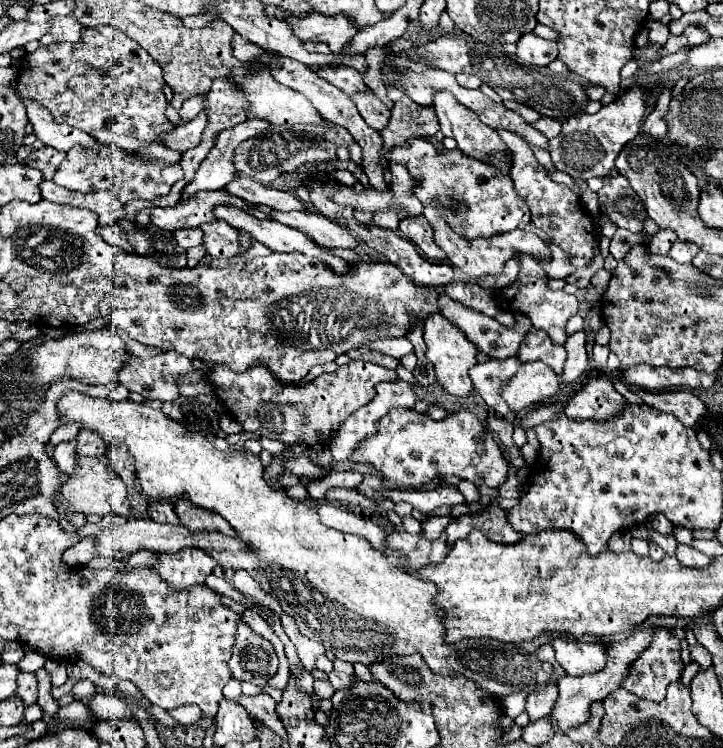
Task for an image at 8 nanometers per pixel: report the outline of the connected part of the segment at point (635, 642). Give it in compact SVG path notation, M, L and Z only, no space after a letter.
M651 628L637 630L625 640L607 644L607 664L603 670L599 670L595 674L587 674L587 676L563 676L557 684L559 686L559 700L555 702L555 708L551 714L555 726L561 732L565 732L573 726L579 726L583 720L587 720L591 702L605 700L613 690L621 688L621 684L627 678L627 672L631 668L631 660L635 660L635 656L639 656L639 652L643 652L643 648L647 648L647 644L651 644Z

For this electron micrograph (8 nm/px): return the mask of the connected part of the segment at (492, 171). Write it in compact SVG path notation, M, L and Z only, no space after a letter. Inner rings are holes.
M409 140L409 146L403 148L391 148L391 152L385 154L387 162L403 164L411 176L419 176L419 184L413 188L415 196L423 202L431 202L437 196L449 196L455 200L465 200L469 206L467 214L457 212L445 212L447 222L455 232L467 238L477 236L493 236L501 232L511 232L515 228L521 228L531 222L527 202L515 192L513 180L509 176L503 176L497 168L469 158L459 150L445 150L437 152L433 144L427 144L425 140Z

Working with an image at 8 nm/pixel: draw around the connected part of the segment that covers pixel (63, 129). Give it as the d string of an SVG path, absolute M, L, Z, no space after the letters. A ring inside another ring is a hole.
M19 96L27 108L27 118L33 126L33 132L37 136L37 140L41 140L45 146L57 148L61 152L67 152L69 148L81 144L85 148L93 148L99 150L101 144L97 140L91 140L91 136L83 130L71 128L67 124L57 124L51 118L51 112L47 112L47 108L43 108L41 104L35 104L33 100L27 100L23 96Z

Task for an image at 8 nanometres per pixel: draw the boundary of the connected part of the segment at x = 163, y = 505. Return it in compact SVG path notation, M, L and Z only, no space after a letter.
M153 500L147 508L147 516L149 520L155 522L167 522L167 524L181 524L179 518L173 512L173 502L171 500Z

